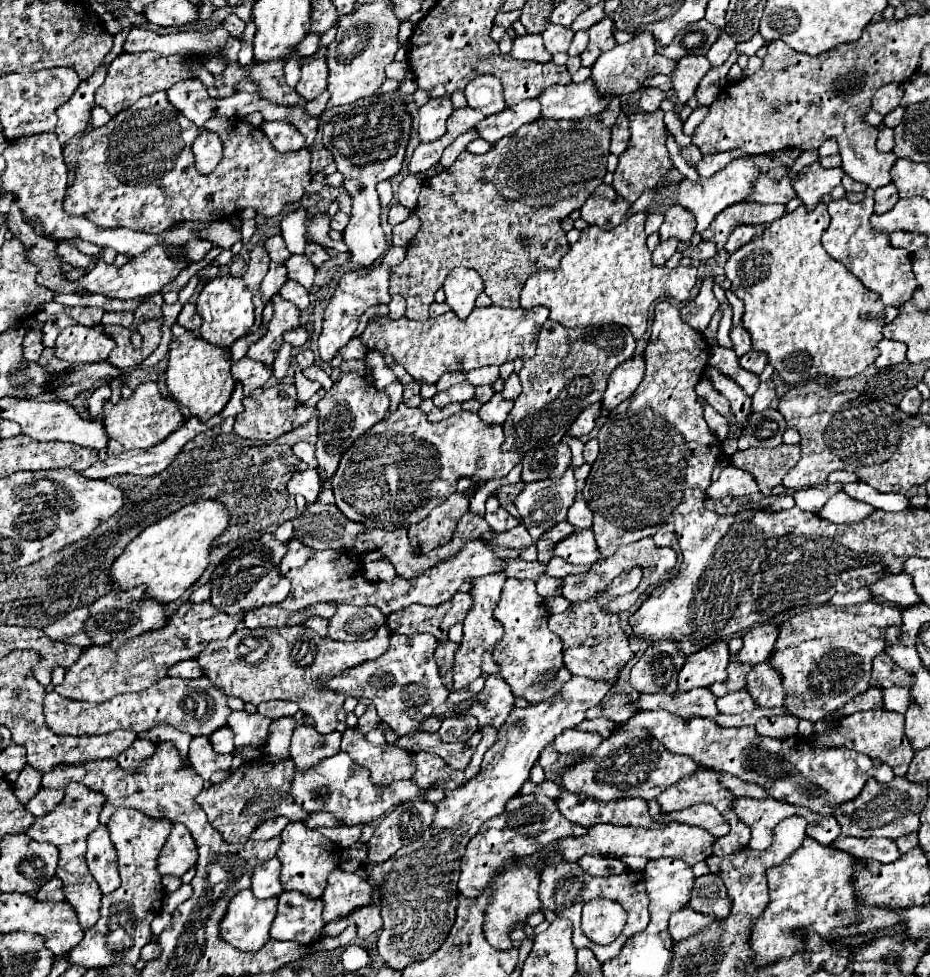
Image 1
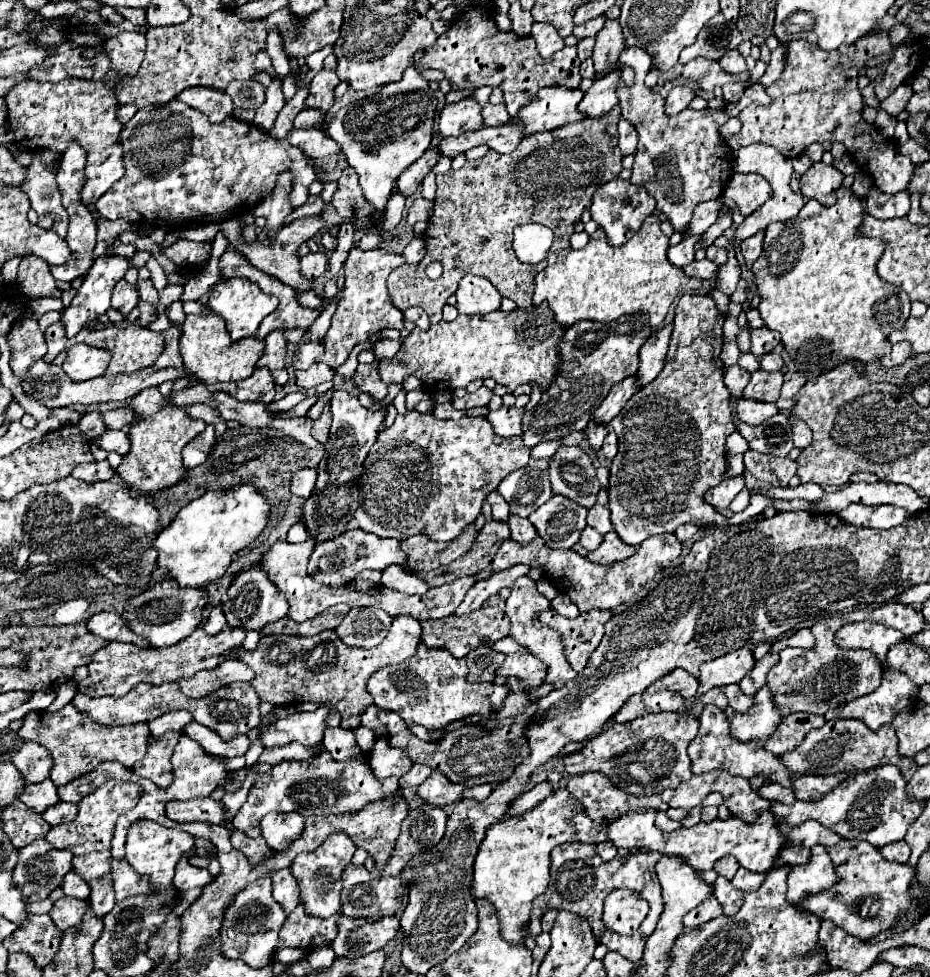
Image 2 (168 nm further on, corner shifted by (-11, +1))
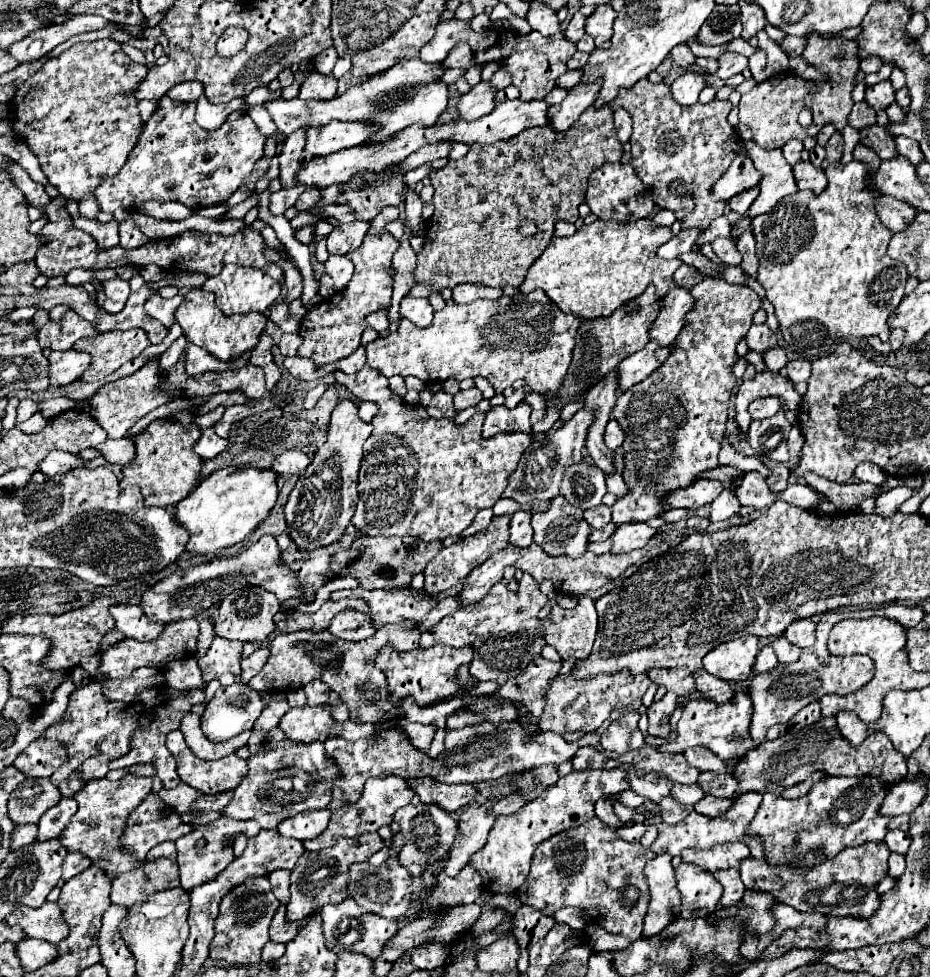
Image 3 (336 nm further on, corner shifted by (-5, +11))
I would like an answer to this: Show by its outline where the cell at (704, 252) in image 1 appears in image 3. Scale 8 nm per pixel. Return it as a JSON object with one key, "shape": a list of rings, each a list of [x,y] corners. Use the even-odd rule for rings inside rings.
{"shape":[[[718,238],[718,240],[714,240],[712,248],[714,248],[716,256],[728,266],[738,266],[742,262],[742,256],[736,250],[736,240],[734,238]]]}

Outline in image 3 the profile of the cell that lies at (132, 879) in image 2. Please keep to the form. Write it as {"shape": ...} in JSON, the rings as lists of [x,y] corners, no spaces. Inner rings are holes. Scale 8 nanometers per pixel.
{"shape":[[[160,858],[156,862],[142,862],[140,868],[118,874],[112,882],[110,898],[113,904],[130,908],[150,894],[178,886],[178,864],[174,860]]]}

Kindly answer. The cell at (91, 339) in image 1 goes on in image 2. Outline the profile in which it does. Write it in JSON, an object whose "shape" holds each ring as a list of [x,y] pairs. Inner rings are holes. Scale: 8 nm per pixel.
{"shape":[[[74,344],[66,350],[62,368],[72,380],[88,380],[92,376],[100,376],[108,368],[110,358],[112,352],[104,352],[88,344]]]}

